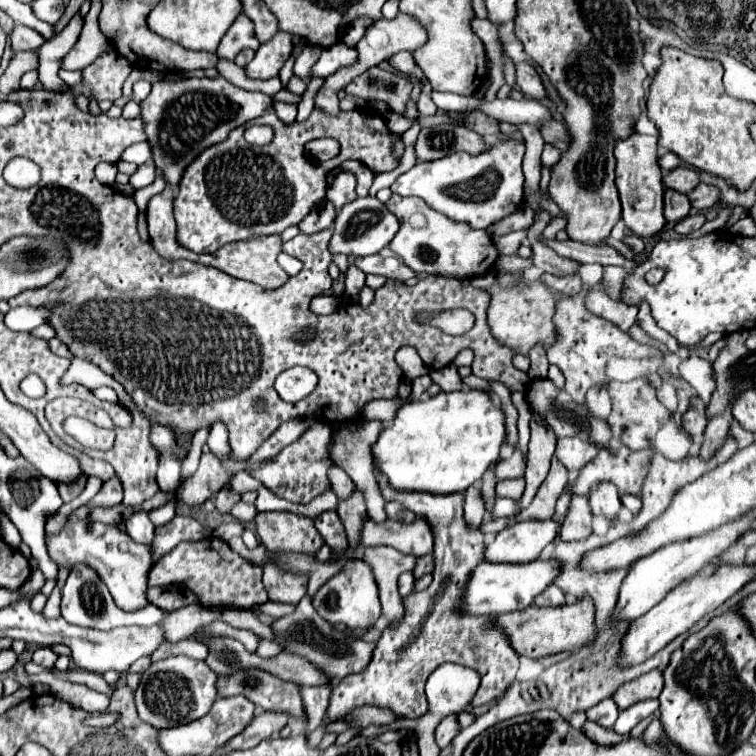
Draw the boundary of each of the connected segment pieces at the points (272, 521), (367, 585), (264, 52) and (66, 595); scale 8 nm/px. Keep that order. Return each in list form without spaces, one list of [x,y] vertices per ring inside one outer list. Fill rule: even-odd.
[[[264,511],[256,515],[258,539],[270,551],[294,551],[314,555],[324,539],[314,527],[314,521],[304,515],[288,511]]]
[[[350,559],[342,565],[342,571],[328,579],[318,593],[312,597],[316,611],[328,621],[328,623],[342,623],[348,629],[368,629],[372,627],[378,617],[382,615],[380,597],[378,597],[378,585],[372,573],[372,567],[362,559]]]
[[[278,31],[268,43],[260,45],[256,57],[246,65],[248,77],[270,79],[276,77],[280,67],[292,53],[292,35],[286,31]]]
[[[80,563],[74,565],[74,569],[70,571],[70,575],[66,579],[66,585],[62,589],[62,617],[72,625],[104,629],[104,631],[110,631],[114,627],[126,627],[126,625],[152,627],[152,625],[162,623],[168,615],[170,615],[170,611],[160,609],[156,605],[148,605],[146,609],[140,609],[140,611],[124,611],[124,609],[120,609],[114,603],[114,599],[110,597],[108,589],[102,583],[102,579],[98,577],[98,573],[94,573],[92,567],[80,565]]]

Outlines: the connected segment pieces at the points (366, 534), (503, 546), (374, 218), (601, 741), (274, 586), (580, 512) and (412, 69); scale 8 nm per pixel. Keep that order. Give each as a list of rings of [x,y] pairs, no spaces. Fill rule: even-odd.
[[[418,517],[412,523],[386,521],[382,525],[374,525],[366,521],[366,529],[362,529],[362,547],[366,545],[390,545],[400,553],[422,557],[432,553],[432,531],[430,523],[424,517]]]
[[[516,521],[502,529],[484,549],[488,563],[530,563],[538,559],[540,551],[554,541],[558,523],[546,521]]]
[[[376,197],[356,199],[350,205],[344,205],[342,211],[338,211],[338,217],[334,221],[334,235],[328,243],[328,249],[330,253],[344,253],[346,257],[372,255],[386,247],[394,239],[398,229],[400,229],[398,217]]]
[[[588,721],[586,727],[584,727],[584,735],[586,735],[590,741],[598,743],[598,745],[618,745],[618,743],[622,741],[622,735],[614,733],[612,729],[604,729],[604,727],[596,725],[596,723],[590,723],[590,721]]]
[[[272,563],[264,567],[264,587],[268,591],[270,601],[296,605],[306,595],[306,585],[308,577],[288,577],[282,569]]]
[[[574,495],[570,509],[560,527],[562,541],[580,541],[592,535],[592,509],[586,495]]]
[[[402,51],[402,53],[396,53],[394,57],[390,57],[390,64],[397,72],[400,72],[406,76],[418,78],[424,83],[424,87],[428,85],[428,79],[426,79],[423,72],[418,69],[418,65],[416,65],[414,57],[412,57],[412,53],[406,53],[406,51]]]

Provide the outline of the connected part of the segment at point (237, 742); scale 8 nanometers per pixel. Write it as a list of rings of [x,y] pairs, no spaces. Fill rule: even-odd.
[[[262,711],[246,727],[246,731],[240,733],[238,737],[234,737],[228,745],[232,749],[250,749],[250,747],[258,745],[260,741],[268,739],[272,733],[278,733],[286,725],[286,721],[288,721],[286,713],[280,713],[280,711]]]

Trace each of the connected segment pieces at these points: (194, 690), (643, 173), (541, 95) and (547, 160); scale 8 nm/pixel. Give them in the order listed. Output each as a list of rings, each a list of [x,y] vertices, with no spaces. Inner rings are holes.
[[[168,657],[156,661],[148,667],[146,673],[142,673],[140,685],[136,689],[134,701],[138,715],[142,721],[146,721],[156,729],[176,727],[196,721],[210,711],[212,703],[218,697],[214,681],[216,673],[204,661],[196,661],[190,657]]]
[[[632,133],[626,139],[614,141],[614,157],[616,157],[616,189],[620,193],[622,203],[622,219],[626,227],[638,237],[652,237],[662,231],[666,221],[676,223],[686,217],[692,209],[686,195],[662,187],[662,171],[658,167],[658,141],[656,137]],[[662,195],[664,195],[664,215],[662,215]]]
[[[518,63],[516,65],[516,85],[520,87],[520,91],[526,97],[532,97],[532,99],[546,99],[548,97],[546,89],[540,81],[540,75],[528,63]]]
[[[546,145],[544,151],[542,151],[542,165],[548,165],[548,167],[554,167],[558,161],[560,161],[560,149],[554,147],[554,145]]]

